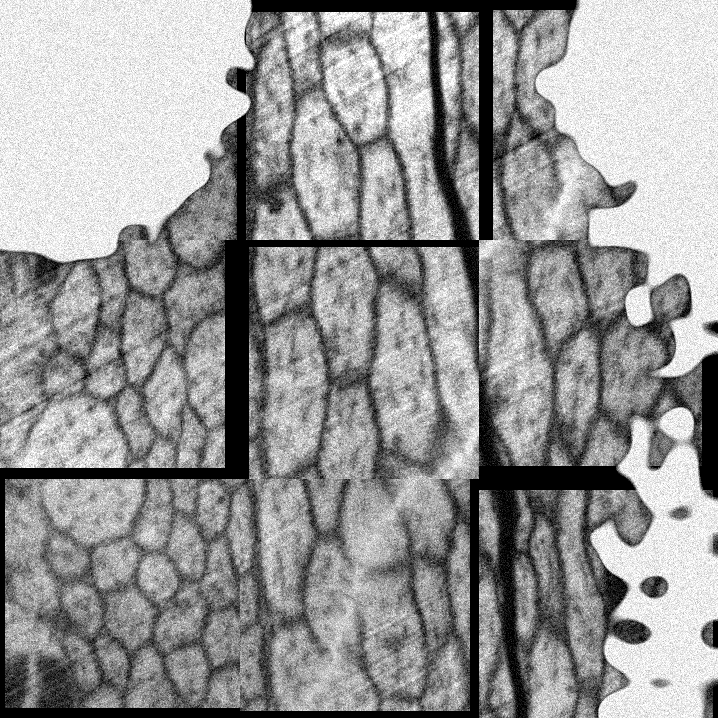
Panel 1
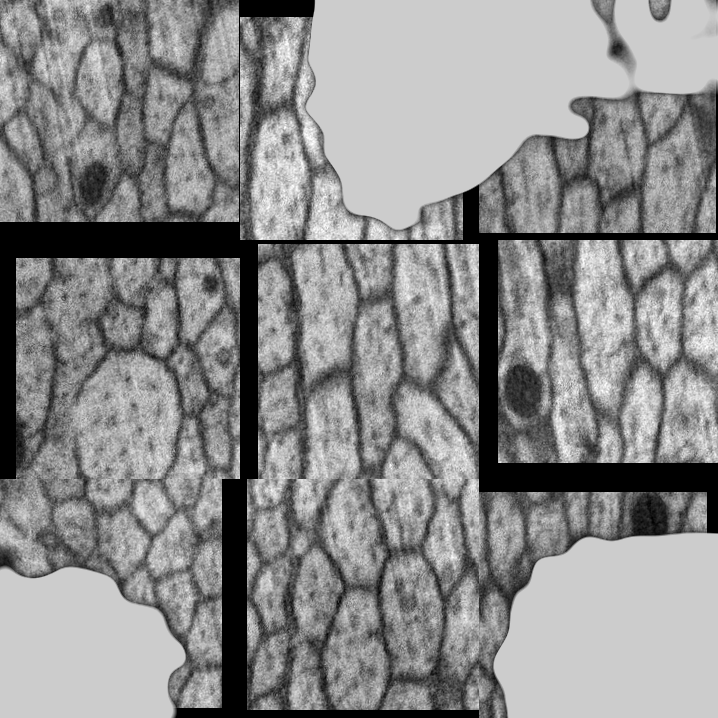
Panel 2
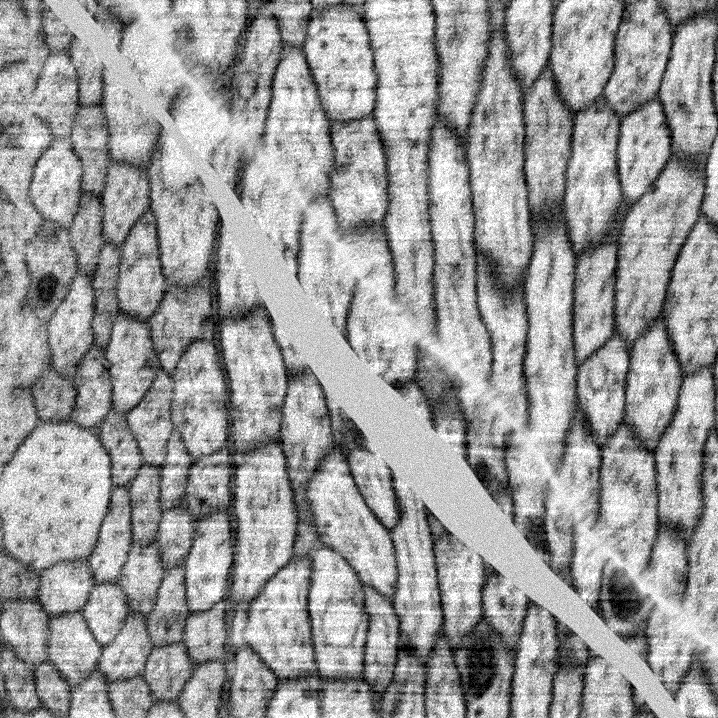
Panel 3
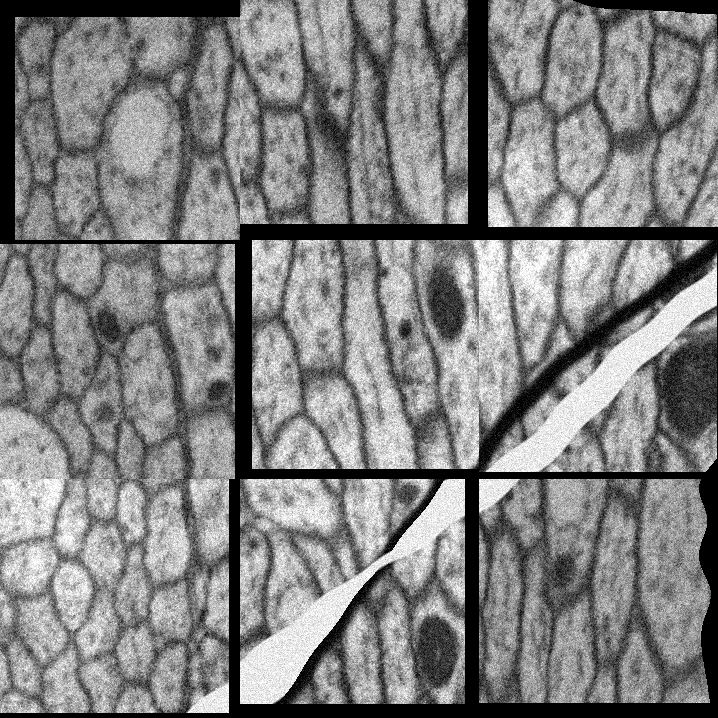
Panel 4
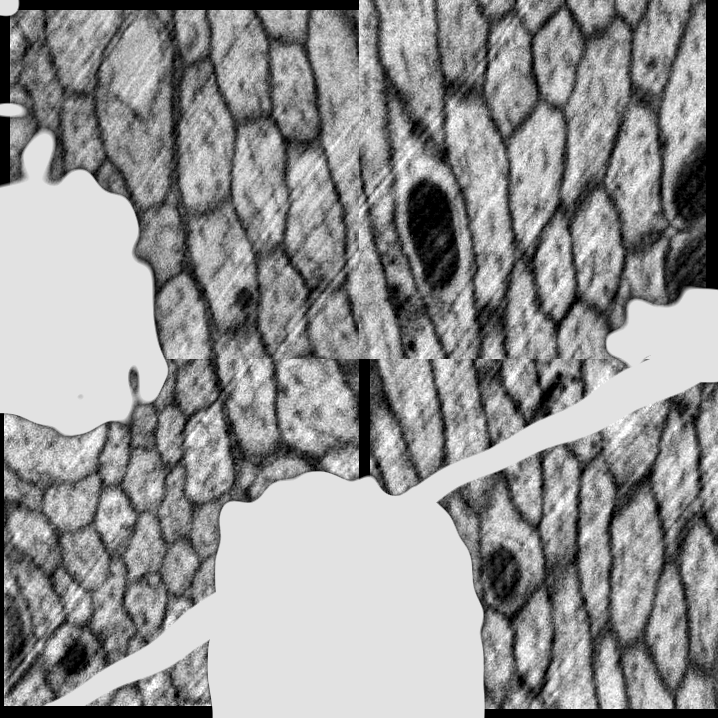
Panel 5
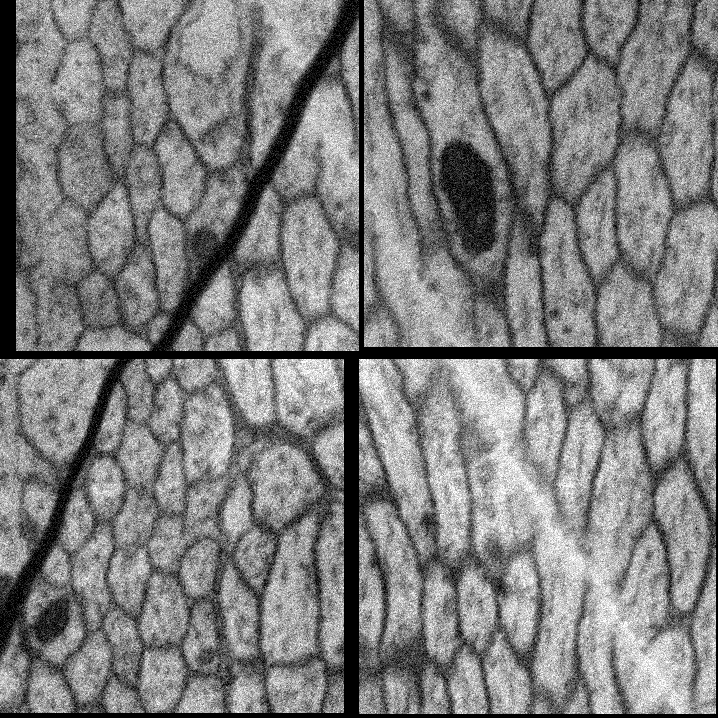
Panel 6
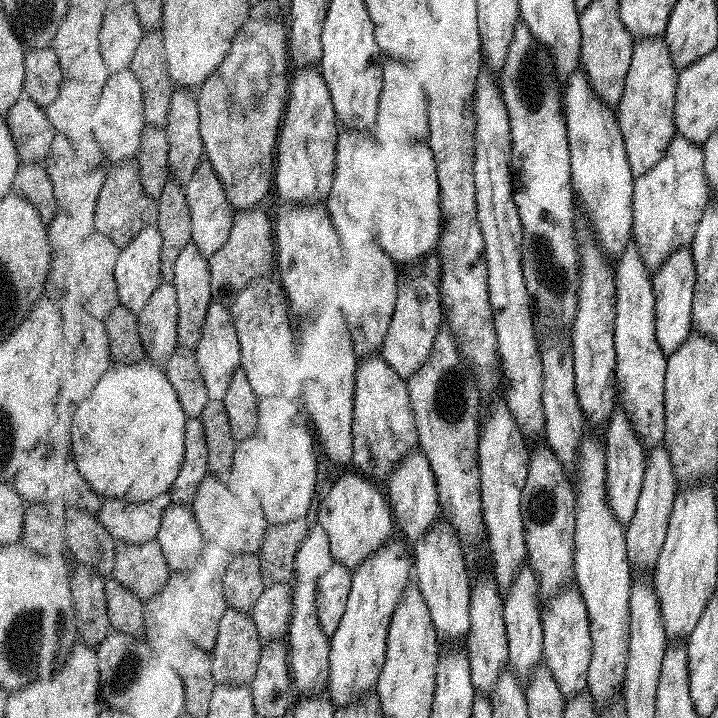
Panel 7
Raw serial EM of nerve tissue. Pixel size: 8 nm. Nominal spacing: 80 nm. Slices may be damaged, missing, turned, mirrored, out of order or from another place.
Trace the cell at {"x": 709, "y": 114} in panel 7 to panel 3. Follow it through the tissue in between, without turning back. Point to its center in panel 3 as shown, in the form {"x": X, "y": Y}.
{"x": 646, "y": 149}

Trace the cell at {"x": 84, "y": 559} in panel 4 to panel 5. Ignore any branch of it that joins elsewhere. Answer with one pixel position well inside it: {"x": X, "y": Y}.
{"x": 145, "y": 485}

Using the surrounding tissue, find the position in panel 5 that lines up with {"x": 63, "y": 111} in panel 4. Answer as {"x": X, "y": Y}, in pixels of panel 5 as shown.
{"x": 62, "y": 69}

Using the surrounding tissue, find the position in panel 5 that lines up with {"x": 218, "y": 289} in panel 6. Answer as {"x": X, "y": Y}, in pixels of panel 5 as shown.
{"x": 195, "y": 330}

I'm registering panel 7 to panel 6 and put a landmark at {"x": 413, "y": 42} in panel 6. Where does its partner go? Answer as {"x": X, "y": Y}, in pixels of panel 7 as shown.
{"x": 510, "y": 132}

